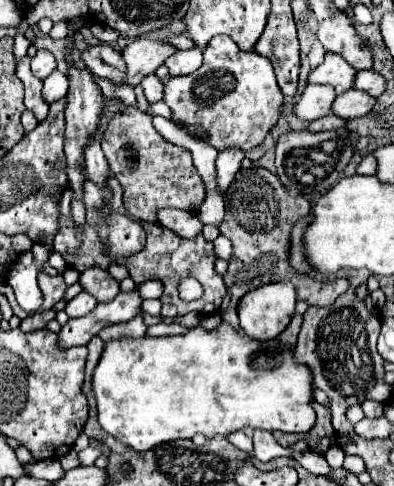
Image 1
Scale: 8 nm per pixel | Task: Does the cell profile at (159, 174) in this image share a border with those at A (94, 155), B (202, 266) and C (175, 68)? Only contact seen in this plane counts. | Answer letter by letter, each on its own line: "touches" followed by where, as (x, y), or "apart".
A: touches (105, 158)
B: touches (148, 220)
C: apart

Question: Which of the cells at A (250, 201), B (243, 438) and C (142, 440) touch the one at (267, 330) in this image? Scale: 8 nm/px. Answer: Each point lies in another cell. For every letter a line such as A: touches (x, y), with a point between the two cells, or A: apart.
A: touches (272, 282)
B: apart
C: touches (255, 338)

